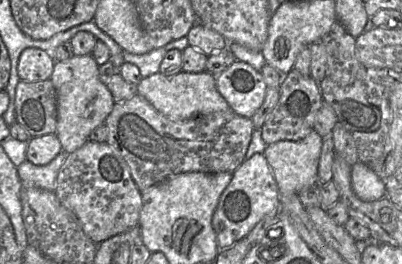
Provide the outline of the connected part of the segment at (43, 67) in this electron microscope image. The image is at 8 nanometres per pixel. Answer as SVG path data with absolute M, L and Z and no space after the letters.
M26 48L19 57L18 76L24 82L50 80L55 61L41 49Z

